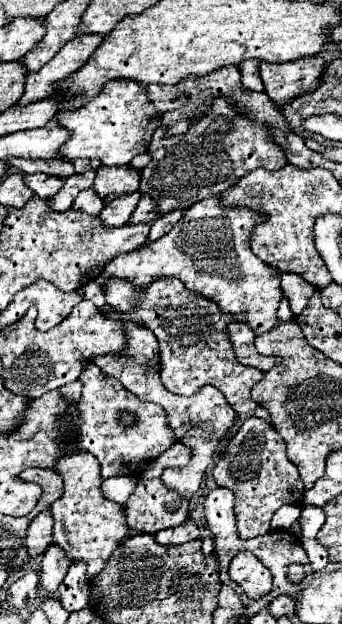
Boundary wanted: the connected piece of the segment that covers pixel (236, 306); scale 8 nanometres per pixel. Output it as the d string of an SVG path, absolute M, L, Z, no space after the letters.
M218 197L202 199L200 203L194 203L190 209L186 209L182 221L178 221L170 229L170 233L166 233L158 241L146 243L130 253L122 253L122 257L114 257L114 261L106 265L106 269L100 273L96 281L102 287L102 291L106 289L110 279L126 279L132 283L136 291L142 291L144 287L148 287L152 281L160 277L176 277L184 281L186 289L190 289L192 293L214 301L222 313L234 315L236 323L246 323L250 325L250 329L254 329L256 335L262 335L274 329L274 325L280 325L278 307L284 295L280 289L280 272L274 271L274 268L260 261L250 249L250 235L260 219L262 217L250 209L244 207L230 209L220 205Z

